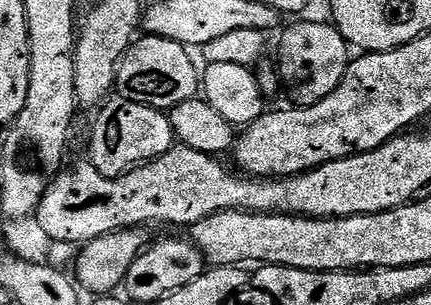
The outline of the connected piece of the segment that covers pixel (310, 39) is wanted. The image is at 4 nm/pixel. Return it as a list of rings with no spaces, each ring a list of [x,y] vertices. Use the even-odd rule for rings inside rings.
[[[304,19],[293,20],[296,22],[281,35],[280,42],[276,45],[276,61],[274,60],[283,88],[288,88],[288,93],[292,96],[291,104],[296,107],[313,105],[333,93],[346,75],[350,60],[348,40],[336,30],[335,24],[327,20],[300,20]]]

